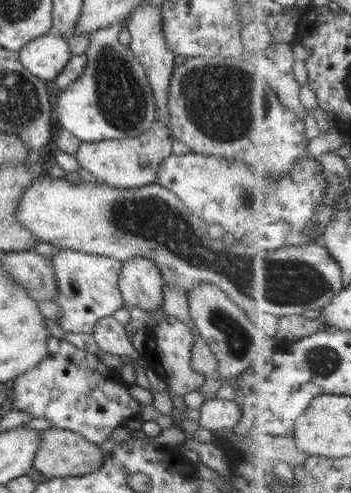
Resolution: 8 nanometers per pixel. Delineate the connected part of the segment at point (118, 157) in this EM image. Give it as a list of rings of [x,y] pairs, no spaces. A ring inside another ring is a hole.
[[[152,121],[150,128],[136,137],[98,142],[82,142],[73,156],[80,168],[88,171],[98,182],[118,189],[134,189],[157,183],[160,162],[170,156],[172,138],[169,130],[160,121]]]

